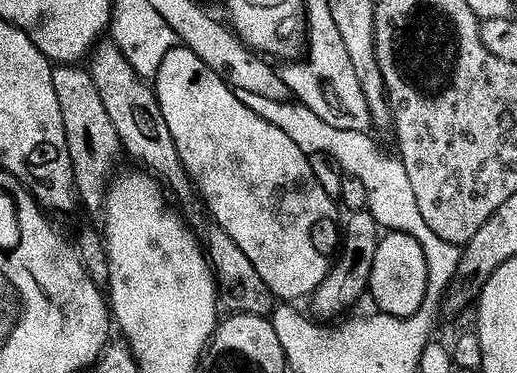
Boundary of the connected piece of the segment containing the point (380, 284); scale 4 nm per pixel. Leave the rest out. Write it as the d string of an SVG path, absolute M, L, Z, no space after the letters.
M388 230L380 237L373 257L372 271L369 272L367 290L375 301L374 309L381 314L392 314L408 318L423 307L427 295L427 261L421 244L412 234Z

